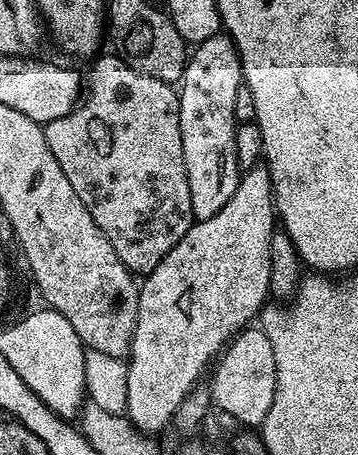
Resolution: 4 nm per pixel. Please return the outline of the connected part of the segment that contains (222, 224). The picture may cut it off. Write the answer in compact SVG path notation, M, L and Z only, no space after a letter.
M257 165L241 172L238 180L238 188L236 193L232 193L232 197L228 197L228 201L224 201L224 205L212 217L200 219L194 222L188 229L188 233L184 233L184 237L180 237L180 241L176 241L176 245L168 253L168 257L164 257L164 261L160 261L160 265L156 265L156 269L152 269L152 273L145 276L141 280L138 288L138 316L136 317L136 333L132 333L132 345L130 346L130 354L128 356L127 367L127 407L125 416L129 419L131 425L143 433L154 433L150 431L162 431L171 426L173 415L180 403L189 395L189 391L200 383L202 374L219 358L224 348L231 339L238 334L243 328L251 322L250 319L261 312L264 304L267 302L269 291L269 246L271 244L273 231L276 228L276 216L274 213L274 194L272 193L272 183L270 174L265 165Z

